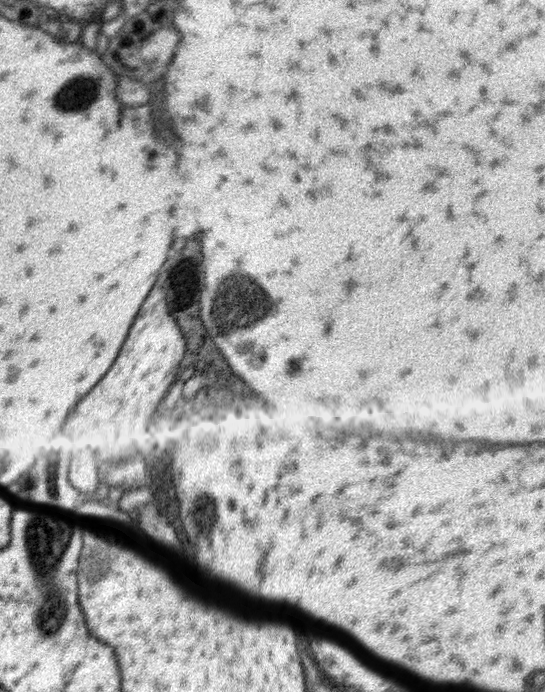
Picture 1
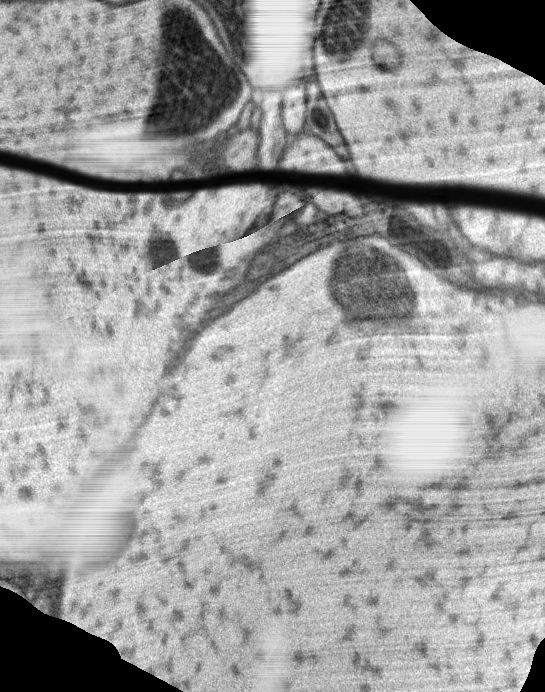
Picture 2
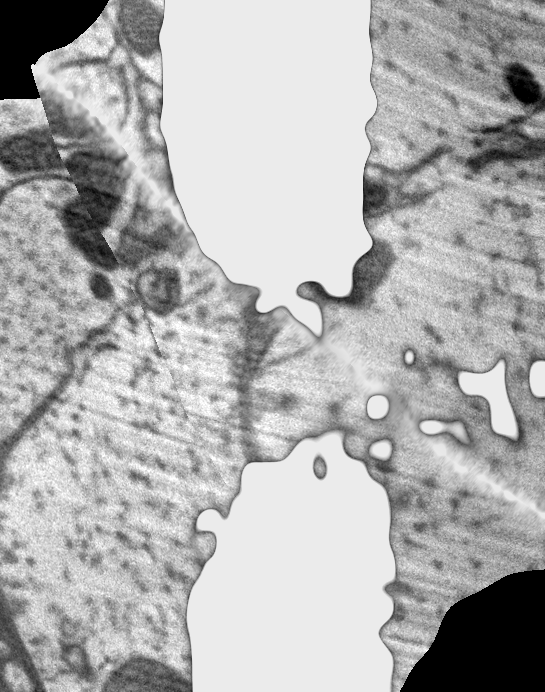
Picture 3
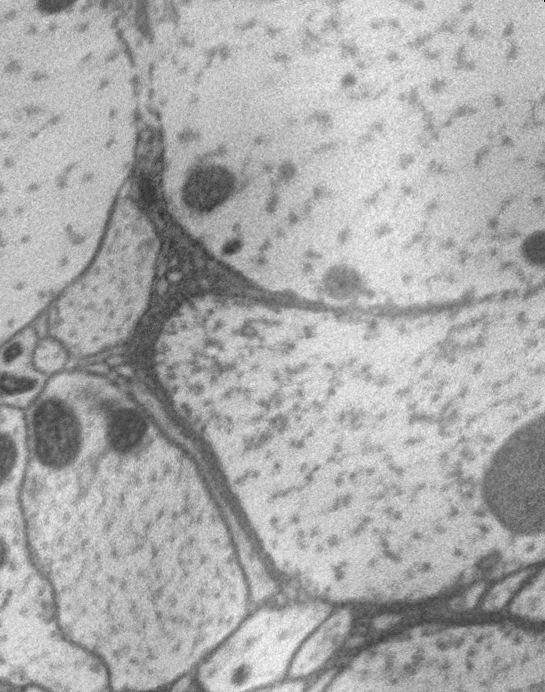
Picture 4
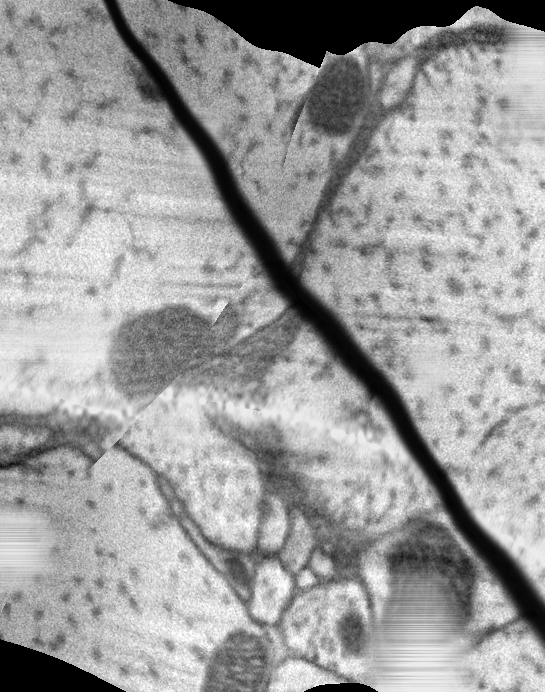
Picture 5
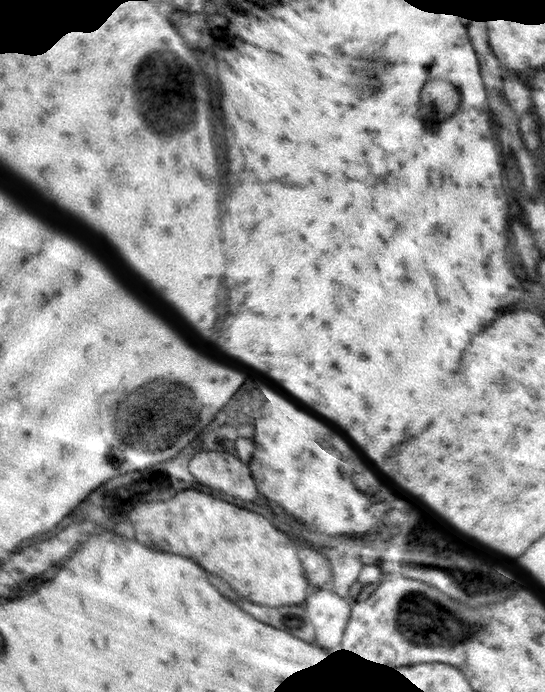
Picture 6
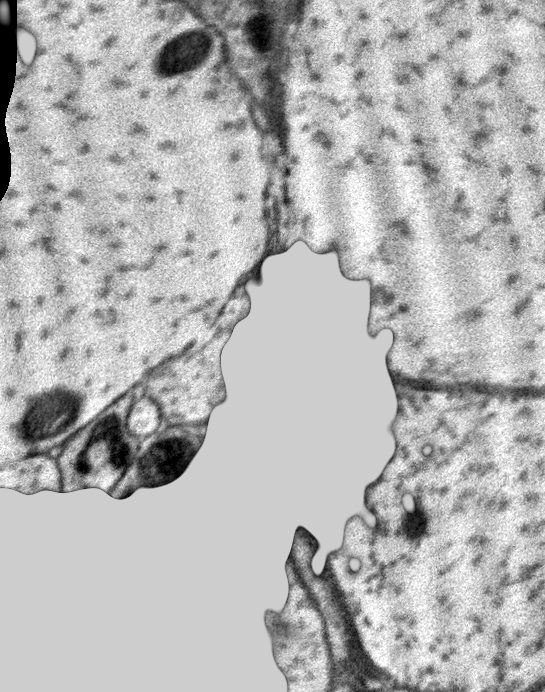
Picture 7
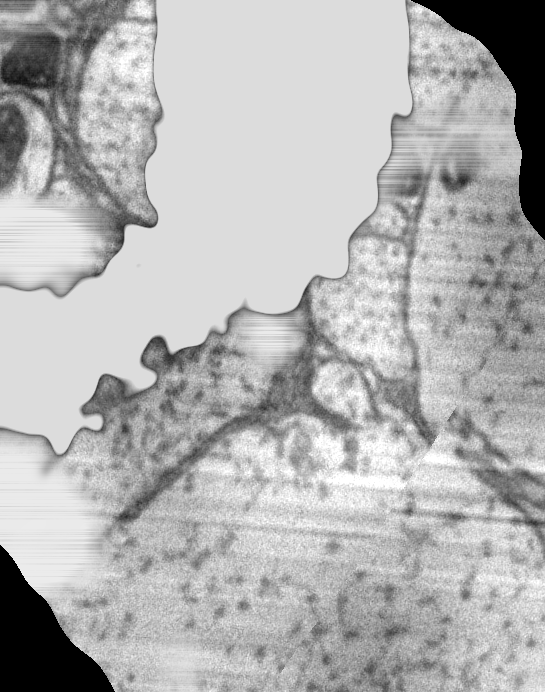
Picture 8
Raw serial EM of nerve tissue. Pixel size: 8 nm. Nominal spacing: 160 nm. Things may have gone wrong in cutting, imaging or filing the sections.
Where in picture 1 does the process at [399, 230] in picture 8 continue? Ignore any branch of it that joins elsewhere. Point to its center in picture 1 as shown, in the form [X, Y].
[83, 471]

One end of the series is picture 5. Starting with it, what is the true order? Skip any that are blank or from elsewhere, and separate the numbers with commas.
5, 6, 2, 3, 1, 4, 7, 8

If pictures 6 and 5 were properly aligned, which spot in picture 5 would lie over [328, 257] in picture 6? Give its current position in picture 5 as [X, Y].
[400, 286]

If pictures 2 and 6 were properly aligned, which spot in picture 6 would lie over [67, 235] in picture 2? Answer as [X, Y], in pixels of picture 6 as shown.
[351, 312]

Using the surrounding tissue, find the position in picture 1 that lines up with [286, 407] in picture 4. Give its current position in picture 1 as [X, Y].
[320, 550]

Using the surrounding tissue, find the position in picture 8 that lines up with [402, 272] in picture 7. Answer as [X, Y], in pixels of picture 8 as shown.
[308, 494]

